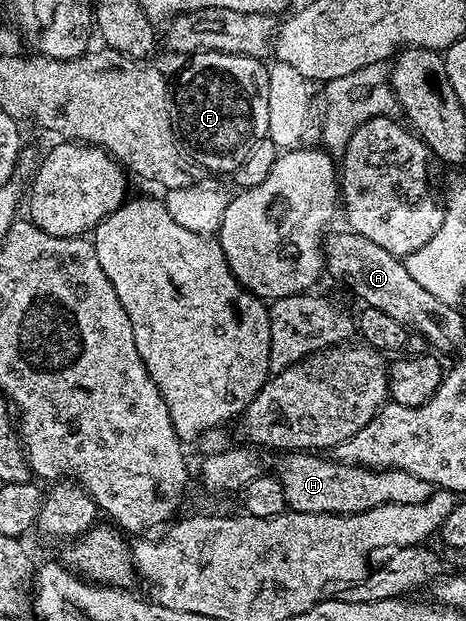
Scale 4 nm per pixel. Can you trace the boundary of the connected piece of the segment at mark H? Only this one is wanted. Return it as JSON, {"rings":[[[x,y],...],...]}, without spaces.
{"rings":[[[301,451],[301,452],[285,452],[284,457],[280,461],[280,470],[278,470],[278,476],[280,482],[282,483],[282,491],[286,495],[286,503],[288,504],[288,509],[294,513],[364,513],[368,509],[373,509],[379,505],[390,505],[393,501],[402,501],[406,503],[422,503],[430,494],[434,492],[433,486],[429,485],[428,482],[418,479],[414,475],[410,475],[406,471],[401,469],[365,469],[363,465],[353,465],[351,463],[345,463],[343,461],[338,461],[335,459],[329,459],[327,461],[327,456],[317,455],[312,451]]]}

